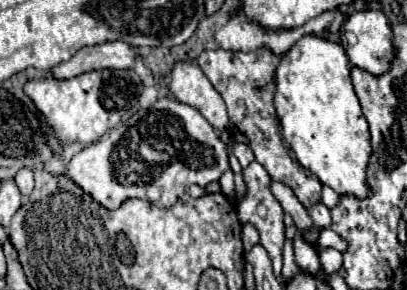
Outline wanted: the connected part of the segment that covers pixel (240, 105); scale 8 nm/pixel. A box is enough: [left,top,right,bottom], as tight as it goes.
[196,49,320,207]

